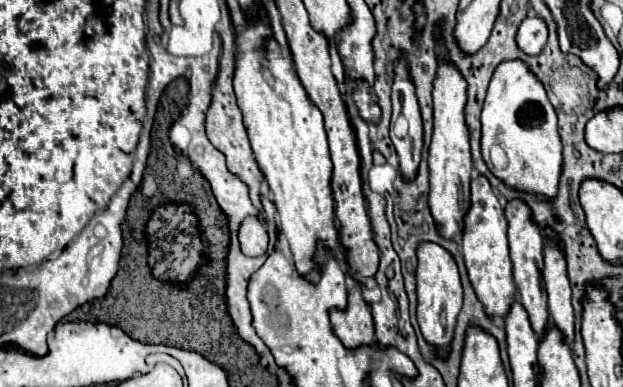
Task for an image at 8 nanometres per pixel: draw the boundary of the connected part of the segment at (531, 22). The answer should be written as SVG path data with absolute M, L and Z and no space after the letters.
M539 16L525 18L517 32L517 44L527 54L539 54L547 42L547 34L549 34L549 30L547 30L547 24L543 18L539 18Z

